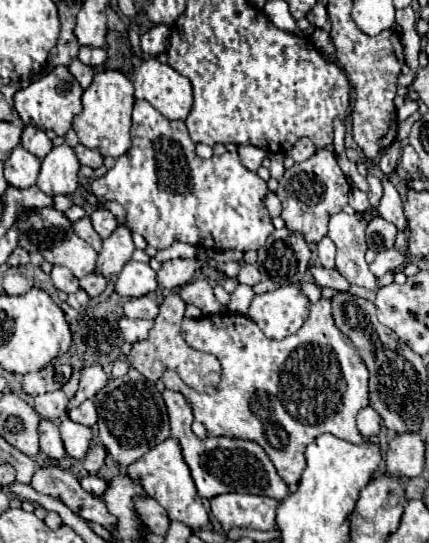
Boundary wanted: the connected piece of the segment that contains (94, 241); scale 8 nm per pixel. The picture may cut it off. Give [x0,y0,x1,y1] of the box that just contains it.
[73,217,103,251]

